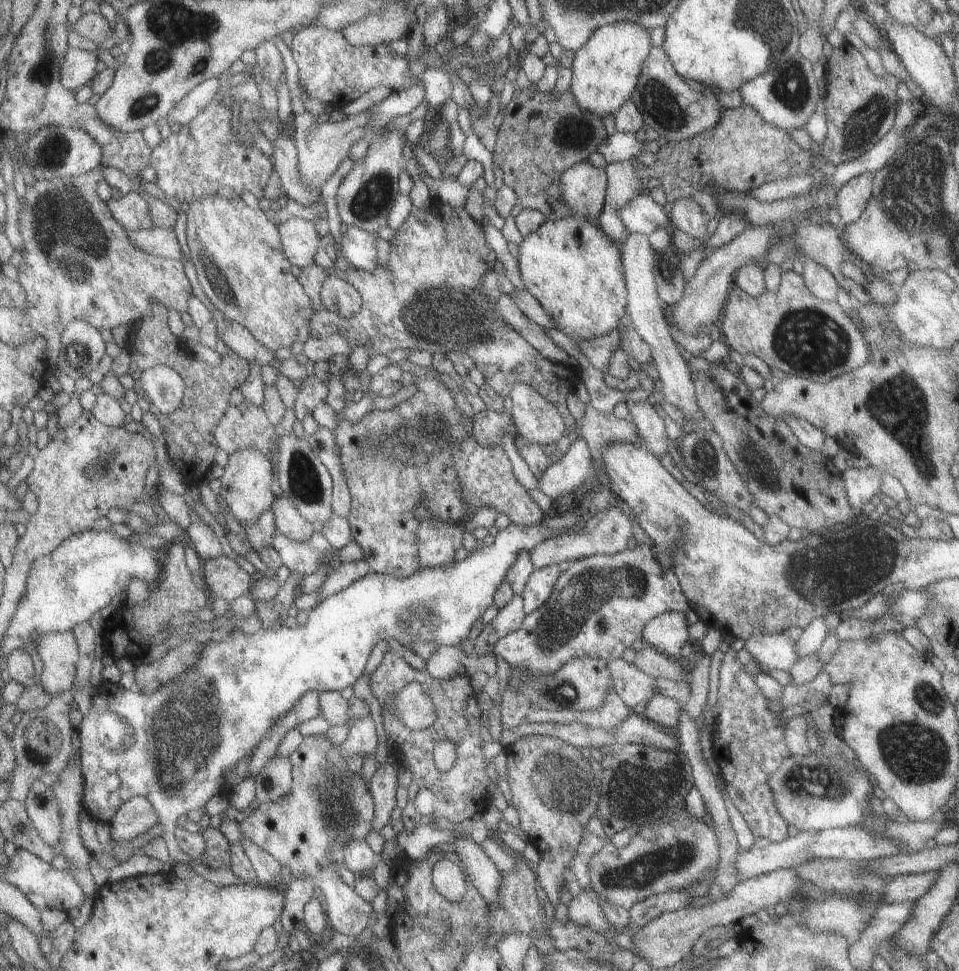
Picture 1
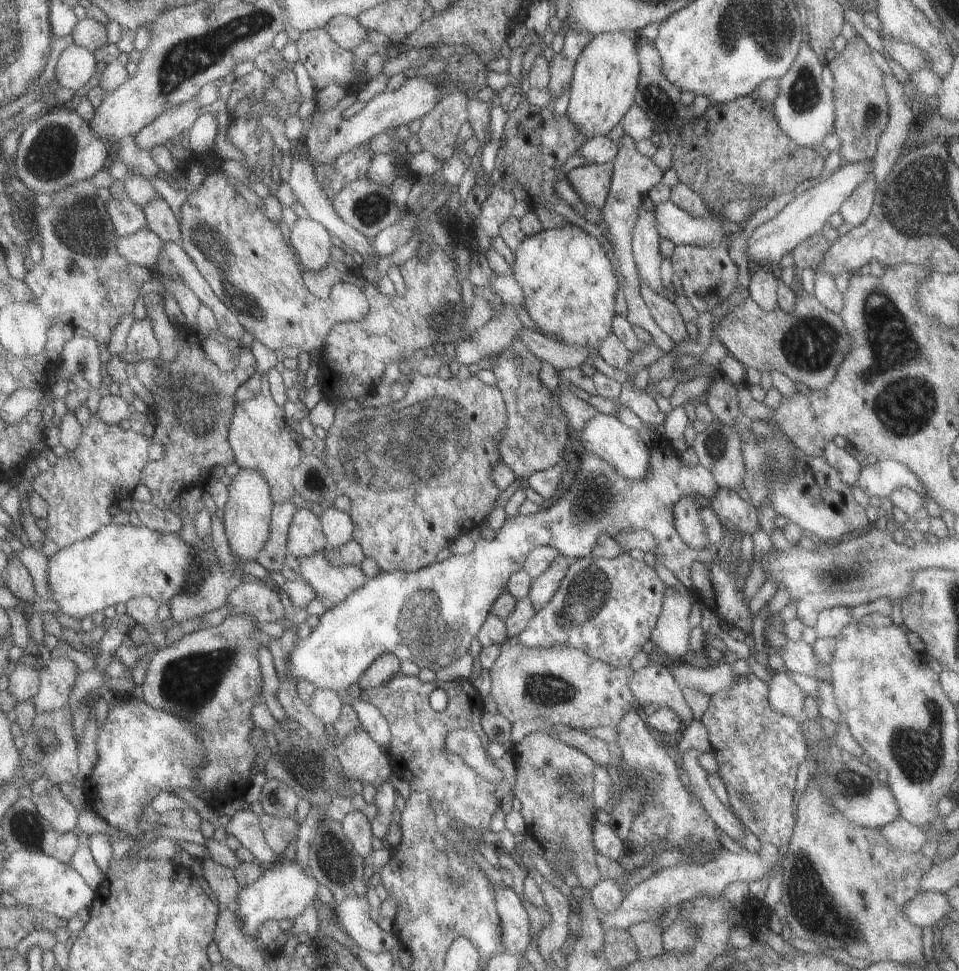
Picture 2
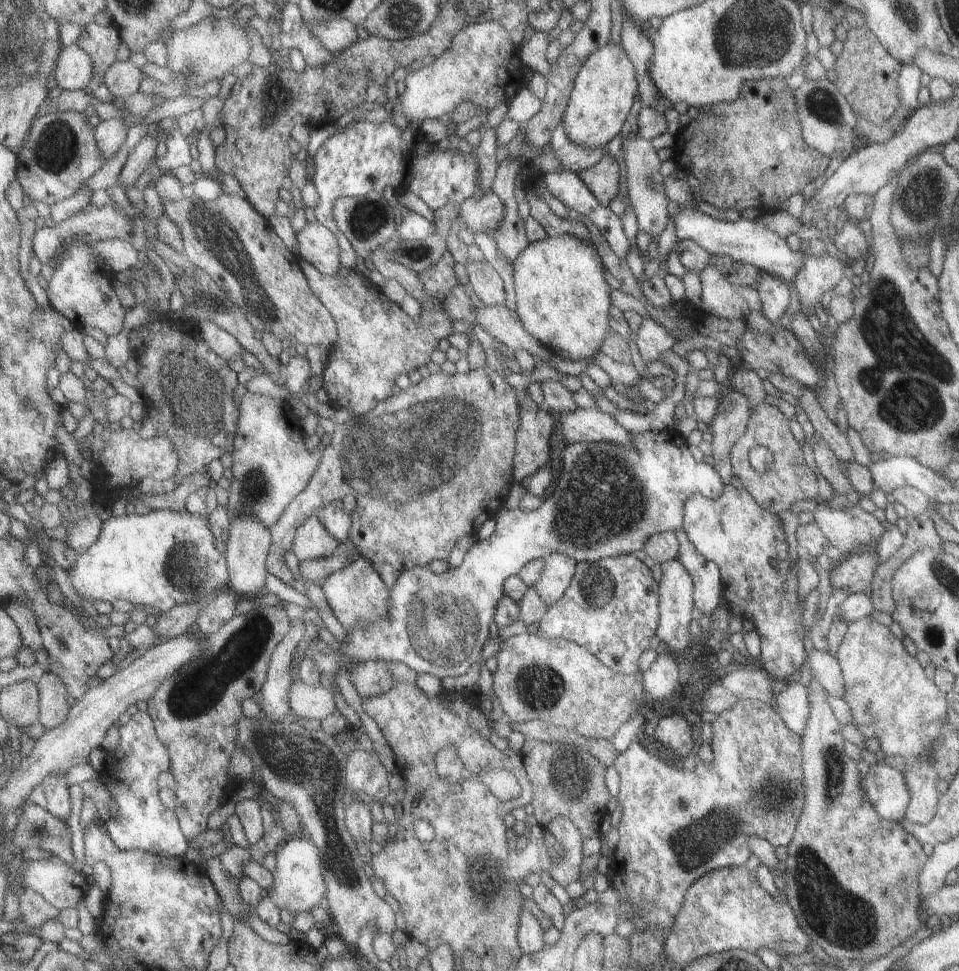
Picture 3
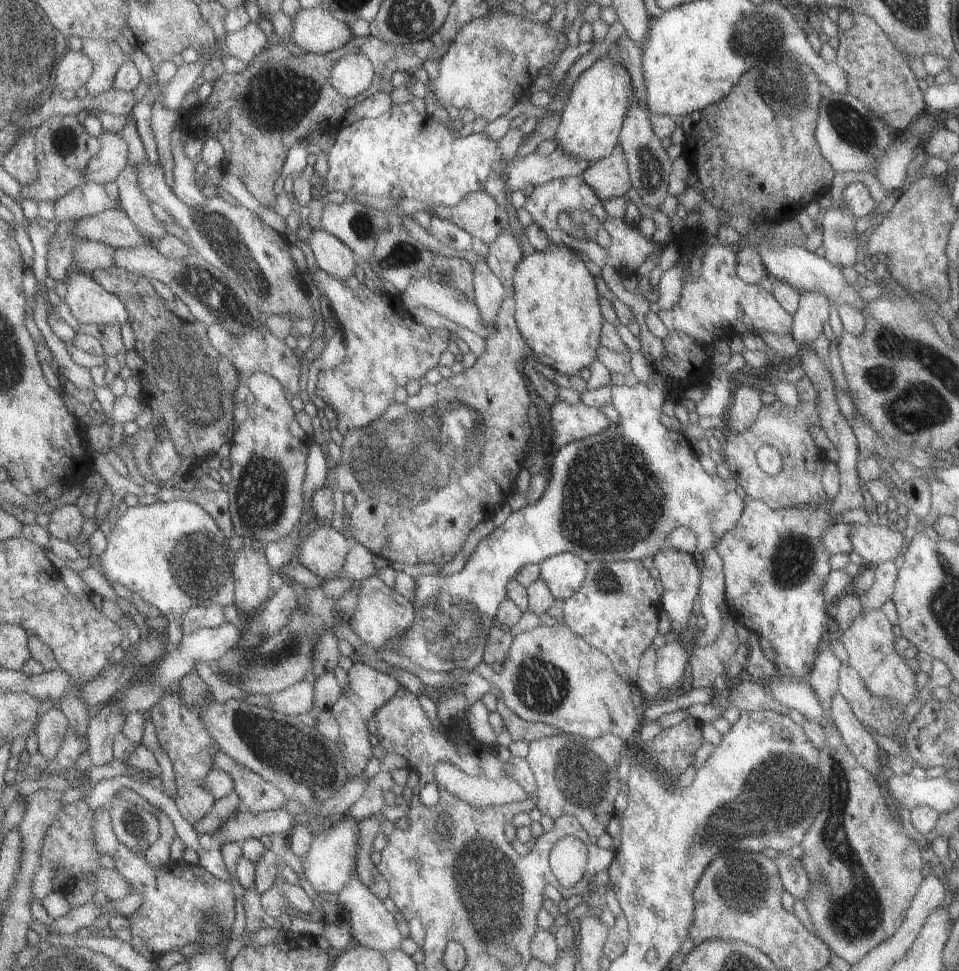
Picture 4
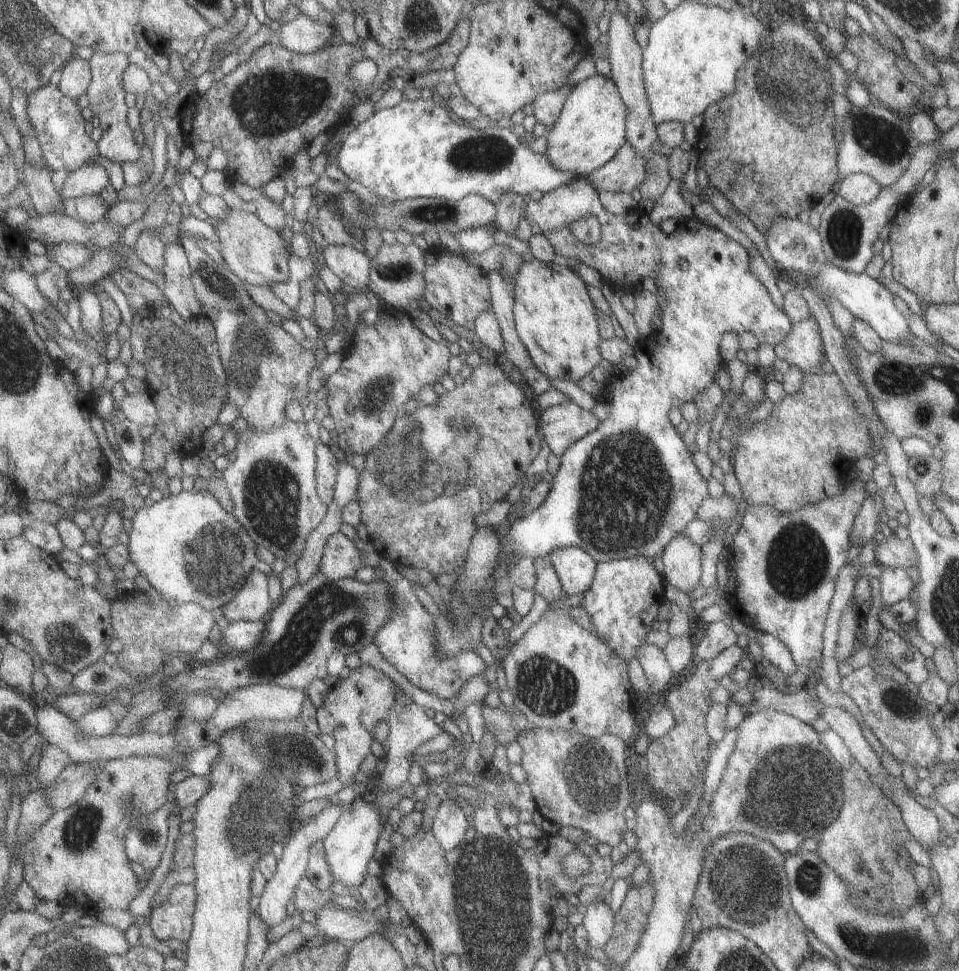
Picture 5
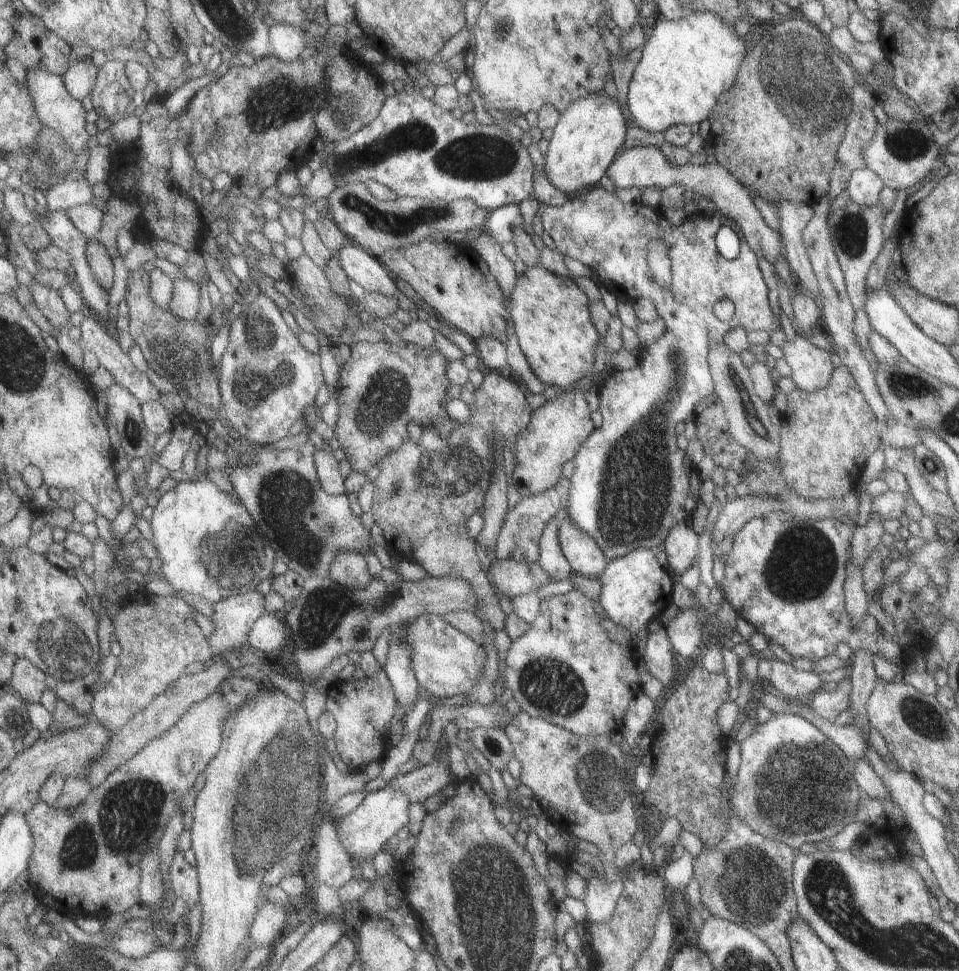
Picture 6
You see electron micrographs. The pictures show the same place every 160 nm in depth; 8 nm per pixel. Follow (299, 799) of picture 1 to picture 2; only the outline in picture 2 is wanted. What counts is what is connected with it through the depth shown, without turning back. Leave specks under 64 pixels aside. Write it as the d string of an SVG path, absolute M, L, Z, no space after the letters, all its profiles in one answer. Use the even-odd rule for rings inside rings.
M263 814L260 816L260 823L271 848L282 857L285 848L298 839L300 824L295 822L293 817L276 817L275 815ZM348 896L333 907L337 922L361 948L384 953L400 942L395 934L387 932L381 923L371 918L371 906L364 896Z

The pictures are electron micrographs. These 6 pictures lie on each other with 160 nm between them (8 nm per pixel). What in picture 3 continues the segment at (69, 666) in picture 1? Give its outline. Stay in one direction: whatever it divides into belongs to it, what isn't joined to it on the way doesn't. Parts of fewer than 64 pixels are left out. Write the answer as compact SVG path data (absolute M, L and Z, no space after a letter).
M52 670L43 674L38 682L38 688L40 690L39 722L47 732L61 726L68 716L71 704L68 700L67 687Z

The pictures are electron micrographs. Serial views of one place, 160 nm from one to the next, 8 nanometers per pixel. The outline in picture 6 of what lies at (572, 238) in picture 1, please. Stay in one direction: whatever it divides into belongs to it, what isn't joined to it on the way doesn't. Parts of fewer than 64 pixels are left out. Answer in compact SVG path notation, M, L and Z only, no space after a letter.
M539 265L527 267L516 278L507 299L509 319L517 342L533 374L549 386L567 388L591 370L599 340L588 311L589 300L571 277L562 277Z

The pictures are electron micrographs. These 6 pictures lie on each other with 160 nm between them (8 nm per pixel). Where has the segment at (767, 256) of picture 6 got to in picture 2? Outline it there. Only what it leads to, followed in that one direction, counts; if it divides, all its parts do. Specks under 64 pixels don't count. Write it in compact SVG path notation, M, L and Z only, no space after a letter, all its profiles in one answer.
M612 161L577 166L564 176L578 197L589 206L600 209L608 193Z

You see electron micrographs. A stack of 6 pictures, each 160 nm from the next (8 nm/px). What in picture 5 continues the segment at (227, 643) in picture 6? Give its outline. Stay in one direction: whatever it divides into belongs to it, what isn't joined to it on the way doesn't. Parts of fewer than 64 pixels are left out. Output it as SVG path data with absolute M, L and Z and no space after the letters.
M255 569L240 590L240 593L222 609L224 618L233 621L267 620L269 614L275 609L272 601L268 574Z

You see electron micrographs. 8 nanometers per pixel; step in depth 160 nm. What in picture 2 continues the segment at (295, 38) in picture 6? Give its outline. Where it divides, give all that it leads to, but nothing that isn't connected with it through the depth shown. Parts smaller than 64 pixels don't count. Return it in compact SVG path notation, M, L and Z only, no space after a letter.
M337 15L332 18L324 26L324 29L339 46L352 51L356 46L365 42L369 32L359 22L358 18L347 15Z

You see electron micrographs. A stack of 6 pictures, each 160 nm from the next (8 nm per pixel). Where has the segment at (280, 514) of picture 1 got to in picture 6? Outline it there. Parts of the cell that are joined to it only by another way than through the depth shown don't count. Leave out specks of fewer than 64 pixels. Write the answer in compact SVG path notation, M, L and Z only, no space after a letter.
M340 550L332 562L330 577L339 584L364 589L374 579L365 556L355 551Z

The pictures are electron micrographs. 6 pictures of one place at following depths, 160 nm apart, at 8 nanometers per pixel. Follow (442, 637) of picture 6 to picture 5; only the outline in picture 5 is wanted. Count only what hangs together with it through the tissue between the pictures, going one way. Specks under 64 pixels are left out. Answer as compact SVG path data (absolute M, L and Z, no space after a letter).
M384 560L383 579L392 584L396 598L396 613L376 634L374 644L382 656L409 682L431 695L453 700L467 678L479 674L487 667L474 651L461 651L453 656L441 656L438 653L438 638L436 635L436 618L423 606L420 598L414 593L412 581L403 577L397 564Z

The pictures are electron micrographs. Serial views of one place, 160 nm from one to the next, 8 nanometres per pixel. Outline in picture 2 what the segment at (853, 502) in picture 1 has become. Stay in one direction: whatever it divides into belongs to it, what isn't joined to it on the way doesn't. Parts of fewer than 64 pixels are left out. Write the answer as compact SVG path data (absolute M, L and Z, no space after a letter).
M891 459L877 460L873 464L860 467L854 486L858 486L870 496L888 497L894 488L904 486L924 496L922 484L916 476L900 462Z

